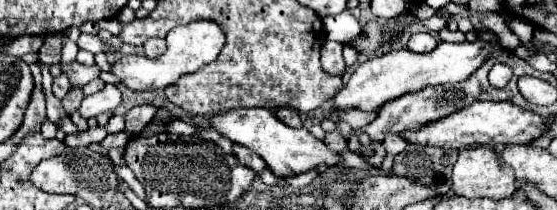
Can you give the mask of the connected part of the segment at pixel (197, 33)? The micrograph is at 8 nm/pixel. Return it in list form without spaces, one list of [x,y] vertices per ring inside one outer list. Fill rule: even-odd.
[[[200,20],[200,22],[190,22],[186,26],[176,26],[168,32],[166,36],[168,48],[162,56],[148,60],[146,56],[124,56],[120,62],[114,62],[112,74],[116,74],[128,88],[132,90],[162,90],[168,84],[176,82],[182,74],[196,72],[198,68],[210,64],[212,60],[218,58],[220,50],[226,44],[226,34],[222,26],[214,20]]]

